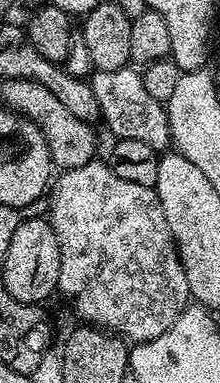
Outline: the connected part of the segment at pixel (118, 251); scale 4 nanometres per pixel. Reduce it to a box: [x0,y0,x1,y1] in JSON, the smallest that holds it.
[49,160,192,343]

